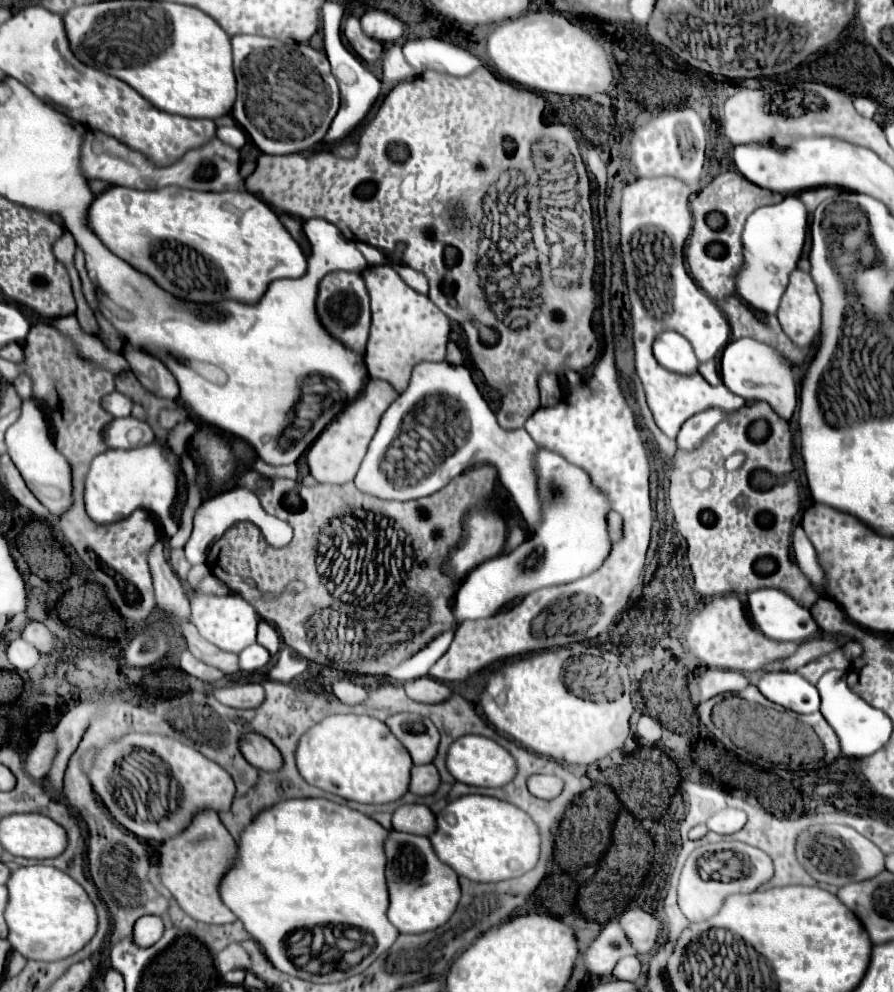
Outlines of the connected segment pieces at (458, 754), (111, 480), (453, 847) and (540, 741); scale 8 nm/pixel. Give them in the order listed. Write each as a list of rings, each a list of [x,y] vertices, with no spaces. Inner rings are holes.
[[[465,735],[465,737],[457,739],[449,747],[447,767],[457,781],[475,785],[475,787],[503,787],[503,785],[511,783],[513,777],[517,775],[517,763],[515,763],[513,755],[505,747],[495,743],[493,739],[487,739],[481,735]]]
[[[159,443],[129,451],[107,449],[93,459],[85,481],[85,509],[93,521],[95,517],[103,517],[97,519],[97,523],[115,523],[123,517],[129,517],[135,509],[145,509],[161,521],[167,537],[173,537],[179,529],[179,525],[171,517],[171,503],[175,501],[175,497],[177,477],[173,467],[161,455]]]
[[[463,795],[437,815],[437,831],[431,843],[437,857],[471,881],[491,883],[515,879],[531,871],[539,861],[541,835],[537,825],[519,807],[483,795]]]
[[[545,651],[545,653],[535,653],[533,657],[519,659],[515,663],[505,665],[499,669],[489,681],[487,687],[481,695],[481,707],[487,719],[503,733],[507,733],[511,739],[517,743],[523,743],[523,747],[573,765],[591,765],[607,755],[611,755],[617,749],[623,749],[625,739],[629,737],[629,719],[633,715],[633,703],[629,699],[619,699],[619,701],[589,701],[575,697],[573,693],[567,691],[563,685],[561,675],[565,673],[565,659],[569,659],[569,651]]]

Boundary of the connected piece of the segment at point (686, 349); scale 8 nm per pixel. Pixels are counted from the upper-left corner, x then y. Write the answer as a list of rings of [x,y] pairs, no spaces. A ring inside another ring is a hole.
[[[665,331],[655,339],[653,353],[655,359],[673,373],[693,375],[699,369],[699,361],[693,353],[691,343],[673,331]]]

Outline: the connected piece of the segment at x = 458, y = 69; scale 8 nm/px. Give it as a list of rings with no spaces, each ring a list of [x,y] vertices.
[[[413,39],[403,45],[403,55],[419,71],[435,69],[455,77],[465,77],[481,67],[481,61],[467,49],[441,39]]]

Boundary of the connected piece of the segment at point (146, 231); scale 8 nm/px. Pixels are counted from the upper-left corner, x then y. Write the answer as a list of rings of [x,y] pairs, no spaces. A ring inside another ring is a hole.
[[[109,187],[93,201],[89,209],[89,223],[97,237],[117,257],[149,275],[161,289],[183,301],[217,303],[233,299],[253,305],[265,295],[271,281],[283,277],[297,279],[307,271],[307,259],[297,241],[283,227],[275,211],[251,193],[203,193],[181,187],[163,187],[155,191]]]

